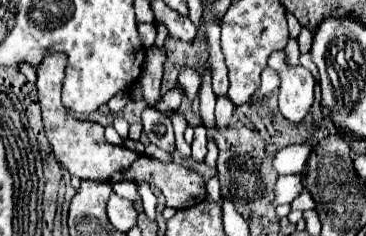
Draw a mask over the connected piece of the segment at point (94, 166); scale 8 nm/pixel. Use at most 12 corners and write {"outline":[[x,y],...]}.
{"outline":[[66,57],[38,67],[52,153],[70,175],[146,181],[168,207],[206,199],[204,177],[110,145],[104,127],[60,101]]}

